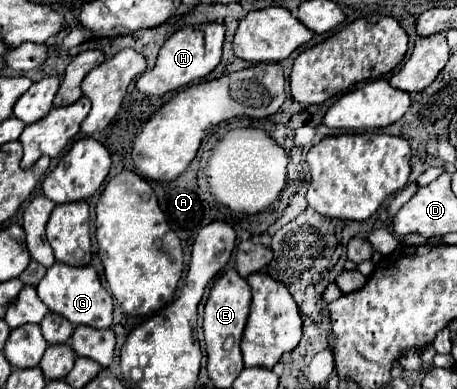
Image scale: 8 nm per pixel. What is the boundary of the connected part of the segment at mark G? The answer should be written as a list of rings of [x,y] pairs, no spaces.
[[[54,263],[40,285],[36,287],[38,297],[44,305],[62,317],[66,317],[72,325],[90,325],[90,327],[110,327],[112,325],[112,295],[102,287],[98,273],[94,267],[70,267],[64,263]]]

